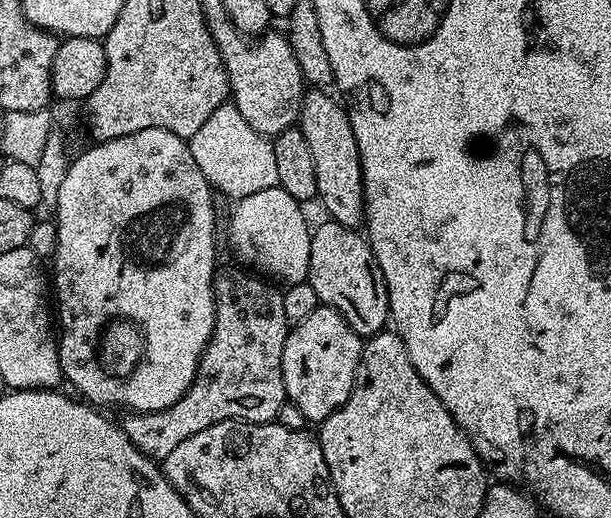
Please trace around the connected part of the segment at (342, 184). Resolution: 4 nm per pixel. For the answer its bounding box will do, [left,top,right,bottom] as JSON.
[296,87,366,229]

